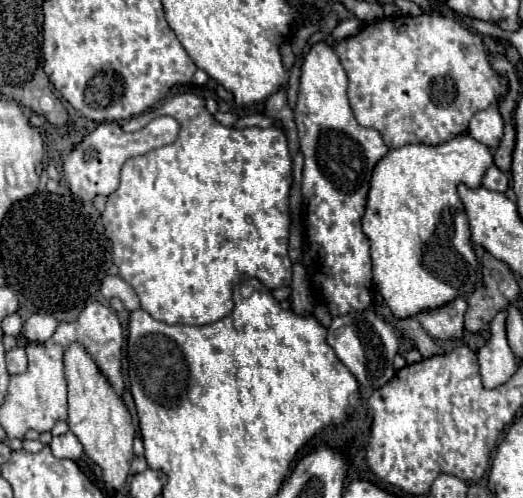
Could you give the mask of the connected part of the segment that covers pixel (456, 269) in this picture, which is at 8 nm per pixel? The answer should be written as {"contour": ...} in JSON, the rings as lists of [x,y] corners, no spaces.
{"contour":[[[469,134],[455,136],[453,140],[435,146],[407,144],[401,148],[391,148],[375,164],[363,214],[363,232],[371,244],[372,287],[385,298],[395,316],[407,318],[425,308],[443,306],[455,296],[465,296],[473,292],[479,284],[479,262],[469,240],[469,224],[463,204],[457,196],[457,184],[463,182],[469,188],[481,186],[481,178],[491,164],[491,150],[485,148],[485,144],[473,140]]]}

